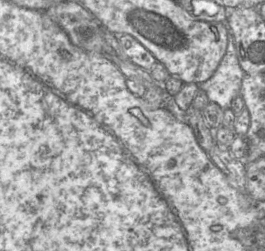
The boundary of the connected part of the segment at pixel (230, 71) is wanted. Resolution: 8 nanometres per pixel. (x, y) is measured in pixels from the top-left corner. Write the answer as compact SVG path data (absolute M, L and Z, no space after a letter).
M228 27L228 43L225 55L214 74L205 82L199 84L210 102L218 104L223 110L231 108L231 103L240 95L242 80L245 76L238 61L234 36Z

